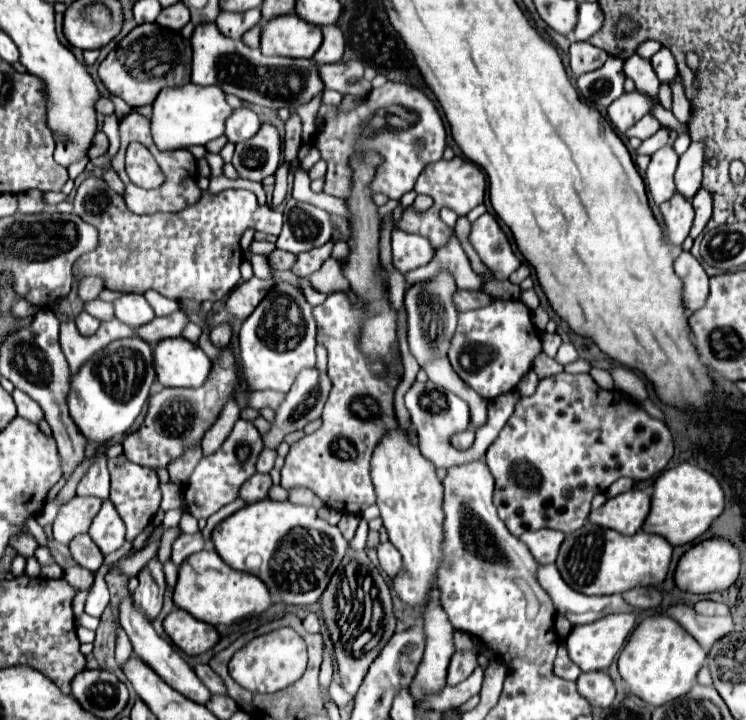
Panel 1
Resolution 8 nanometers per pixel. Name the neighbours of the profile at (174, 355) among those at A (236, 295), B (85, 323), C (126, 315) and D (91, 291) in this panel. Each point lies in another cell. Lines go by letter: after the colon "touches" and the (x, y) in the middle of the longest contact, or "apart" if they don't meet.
A: apart
B: apart
C: apart
D: apart

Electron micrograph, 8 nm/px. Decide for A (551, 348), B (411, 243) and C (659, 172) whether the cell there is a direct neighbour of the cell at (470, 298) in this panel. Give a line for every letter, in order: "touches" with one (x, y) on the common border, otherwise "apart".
A: apart
B: apart
C: apart

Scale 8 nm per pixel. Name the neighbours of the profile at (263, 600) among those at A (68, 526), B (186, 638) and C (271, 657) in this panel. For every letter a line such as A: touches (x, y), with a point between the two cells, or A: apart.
A: apart
B: touches (196, 617)
C: apart

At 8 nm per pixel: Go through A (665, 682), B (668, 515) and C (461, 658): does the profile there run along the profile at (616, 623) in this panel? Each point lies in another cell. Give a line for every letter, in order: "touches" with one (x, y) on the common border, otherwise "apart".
A: touches (627, 642)
B: apart
C: apart

